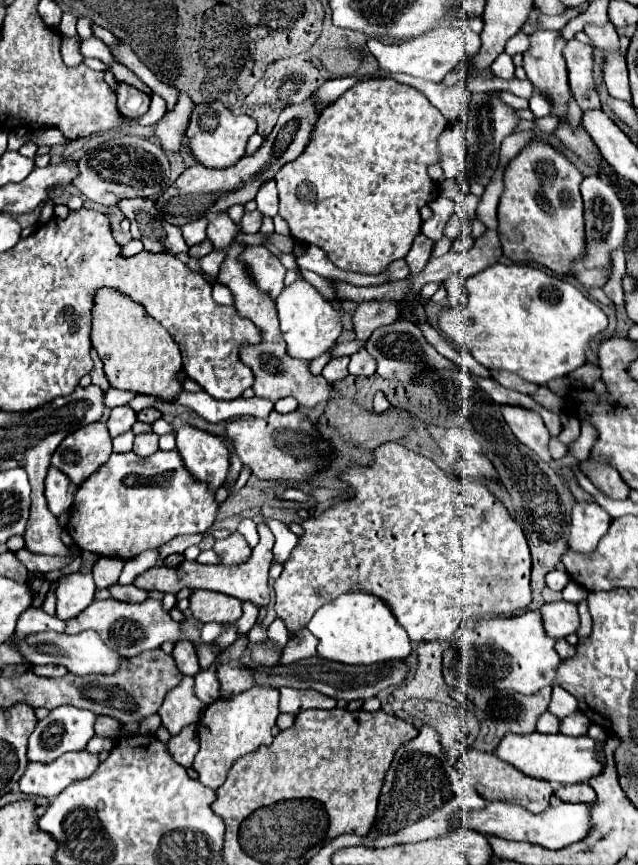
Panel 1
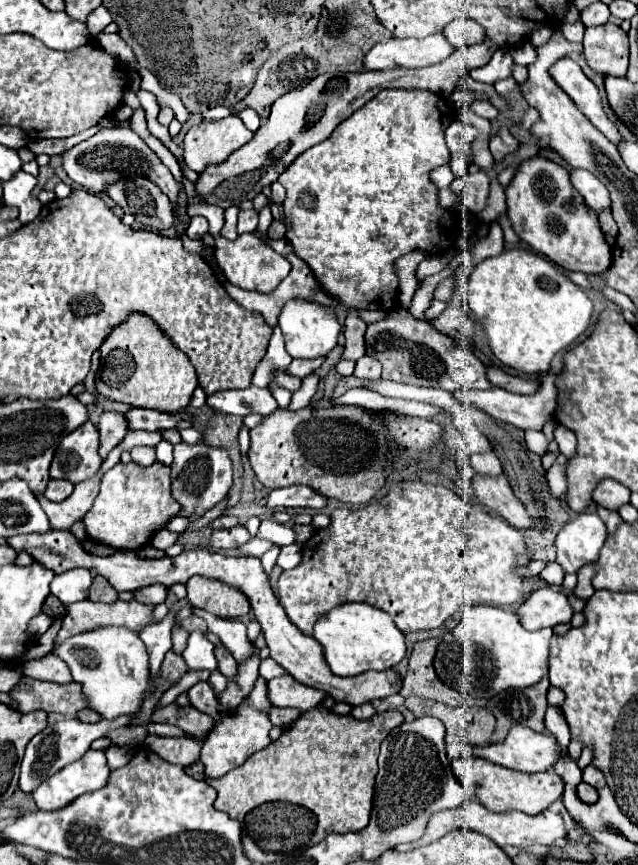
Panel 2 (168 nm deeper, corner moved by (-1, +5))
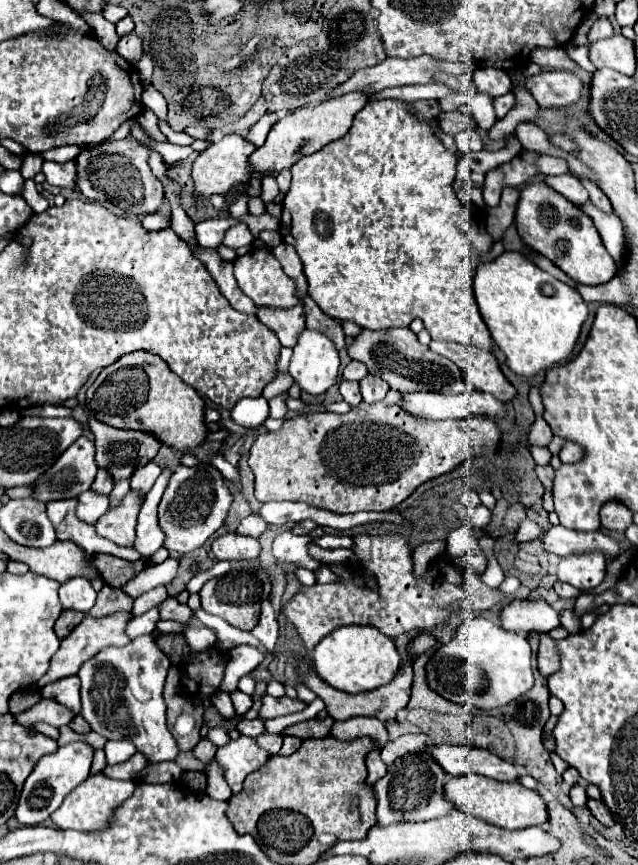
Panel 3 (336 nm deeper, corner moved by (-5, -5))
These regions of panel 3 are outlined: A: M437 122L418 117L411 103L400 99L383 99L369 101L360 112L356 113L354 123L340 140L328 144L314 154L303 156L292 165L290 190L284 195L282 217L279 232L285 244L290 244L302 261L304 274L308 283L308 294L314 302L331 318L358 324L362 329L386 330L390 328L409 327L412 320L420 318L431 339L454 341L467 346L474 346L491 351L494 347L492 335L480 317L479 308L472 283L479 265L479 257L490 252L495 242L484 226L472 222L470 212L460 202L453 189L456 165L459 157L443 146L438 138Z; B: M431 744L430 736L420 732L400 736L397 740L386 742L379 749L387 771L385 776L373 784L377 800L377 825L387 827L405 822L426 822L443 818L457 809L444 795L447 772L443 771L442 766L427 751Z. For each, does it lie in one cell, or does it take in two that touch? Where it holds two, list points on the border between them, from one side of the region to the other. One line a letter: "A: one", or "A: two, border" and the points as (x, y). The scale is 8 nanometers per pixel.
A: one
B: one

